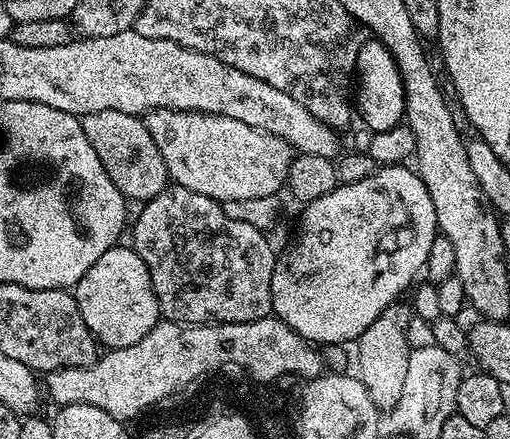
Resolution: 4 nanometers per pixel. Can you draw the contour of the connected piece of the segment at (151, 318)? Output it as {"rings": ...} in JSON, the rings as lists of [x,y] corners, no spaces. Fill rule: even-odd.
{"rings":[[[134,246],[110,247],[88,269],[73,288],[85,325],[104,348],[127,347],[139,342],[161,319],[159,302],[153,293],[149,269]]]}

